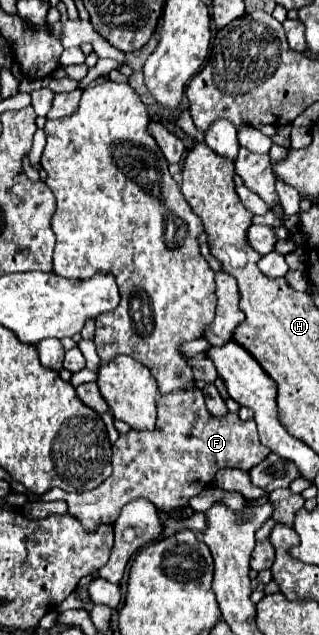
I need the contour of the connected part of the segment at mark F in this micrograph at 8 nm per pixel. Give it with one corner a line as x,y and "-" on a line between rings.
200,388
160,394
156,406
156,430
130,430
120,436
112,446
114,472
96,490
68,494
54,488
46,492
42,500
64,500
68,504
68,514
74,516
86,532
94,532
100,524
114,524
124,504
138,498
150,500
158,512
180,514
190,506
188,502
192,496
212,484
218,470
240,468
248,472
270,454
258,440
254,420
244,422
236,412
212,416
204,406

